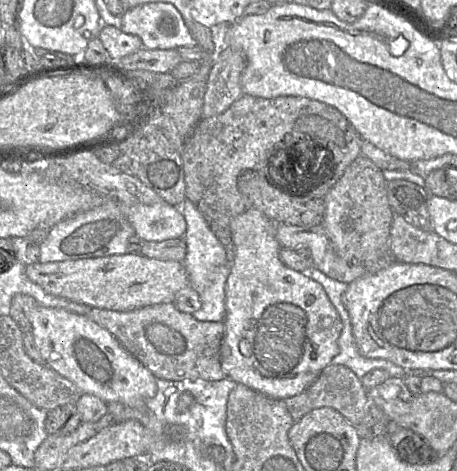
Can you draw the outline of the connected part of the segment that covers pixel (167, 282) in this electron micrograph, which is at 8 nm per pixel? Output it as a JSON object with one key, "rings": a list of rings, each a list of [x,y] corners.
{"rings":[[[125,253],[105,257],[36,262],[26,265],[27,277],[51,295],[113,311],[133,311],[162,303],[173,303],[175,295],[189,285],[183,262]]]}

